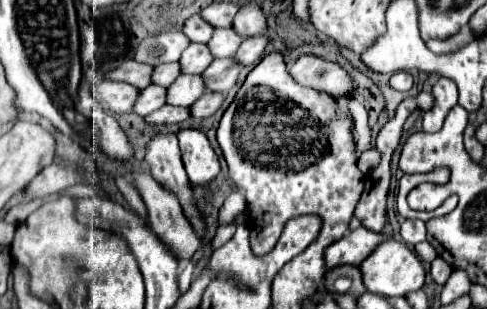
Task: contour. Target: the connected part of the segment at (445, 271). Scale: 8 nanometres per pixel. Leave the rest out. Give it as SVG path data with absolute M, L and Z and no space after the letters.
M437 257L437 259L431 263L431 277L433 277L439 285L445 285L445 283L447 283L451 271L453 271L453 269L451 269L441 257Z

